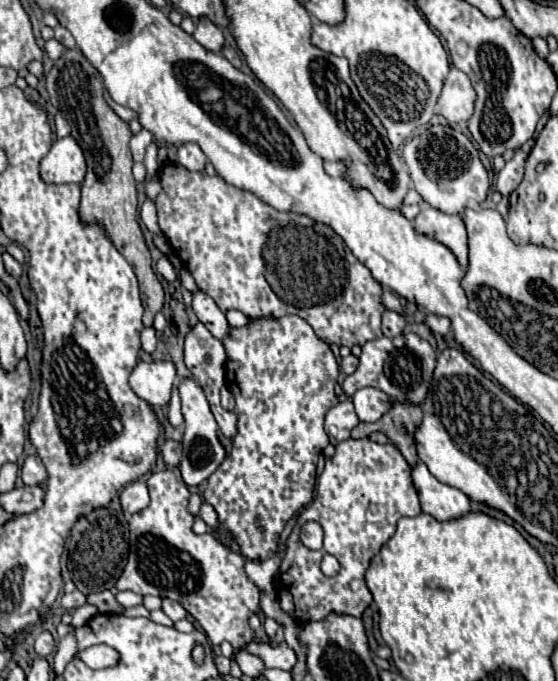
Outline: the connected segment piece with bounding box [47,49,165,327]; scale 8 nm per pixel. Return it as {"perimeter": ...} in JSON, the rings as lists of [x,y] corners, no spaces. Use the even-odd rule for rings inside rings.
{"perimeter":[[[67,49],[59,61],[55,61],[53,69],[47,75],[47,91],[51,97],[51,105],[57,107],[65,119],[71,125],[71,137],[75,137],[75,141],[79,141],[85,159],[87,159],[87,177],[83,181],[83,189],[81,189],[81,207],[79,207],[79,217],[85,225],[99,225],[103,227],[103,231],[107,233],[107,237],[111,239],[111,243],[119,249],[119,253],[131,263],[131,267],[135,269],[135,275],[139,279],[139,289],[141,289],[141,297],[143,297],[143,313],[142,322],[145,327],[153,327],[153,317],[163,309],[165,303],[165,293],[163,287],[157,279],[157,275],[153,273],[151,267],[151,255],[149,249],[145,245],[145,239],[141,235],[139,229],[139,221],[137,221],[137,181],[133,179],[131,173],[131,165],[133,165],[133,157],[129,151],[129,139],[131,139],[131,131],[127,127],[125,121],[121,121],[105,103],[103,99],[103,91],[101,91],[101,75],[99,71],[83,57],[83,53],[79,49]]]}

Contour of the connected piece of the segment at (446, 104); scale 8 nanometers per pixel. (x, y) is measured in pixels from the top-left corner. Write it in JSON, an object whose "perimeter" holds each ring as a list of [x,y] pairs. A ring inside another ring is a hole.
{"perimeter":[[[451,67],[447,79],[445,79],[445,85],[443,85],[443,93],[437,101],[439,105],[439,113],[451,123],[463,123],[463,121],[469,121],[471,115],[473,115],[473,105],[475,105],[475,89],[473,89],[473,83],[471,79]]]}

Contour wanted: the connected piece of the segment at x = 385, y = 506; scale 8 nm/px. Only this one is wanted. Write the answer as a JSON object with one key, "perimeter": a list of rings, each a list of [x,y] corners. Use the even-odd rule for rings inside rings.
{"perimeter":[[[347,439],[347,441],[339,443],[335,455],[331,459],[327,459],[325,469],[319,477],[317,497],[311,501],[311,505],[307,505],[299,513],[297,523],[287,539],[287,551],[285,551],[281,569],[279,569],[279,581],[281,581],[281,585],[285,581],[291,581],[291,583],[279,587],[281,607],[287,613],[291,613],[295,617],[295,621],[299,621],[299,623],[319,621],[319,619],[327,617],[327,613],[331,613],[331,611],[361,617],[363,611],[373,603],[373,595],[365,585],[365,571],[369,567],[369,561],[393,537],[393,533],[397,529],[397,521],[401,517],[417,517],[419,513],[421,513],[421,505],[419,505],[417,489],[411,479],[411,467],[393,443],[379,445],[371,439]],[[307,521],[317,521],[323,527],[323,531],[325,531],[323,549],[325,551],[311,551],[307,547],[303,547],[303,543],[299,539],[299,531]],[[321,553],[331,553],[341,563],[341,571],[335,577],[327,577],[319,569]]]}

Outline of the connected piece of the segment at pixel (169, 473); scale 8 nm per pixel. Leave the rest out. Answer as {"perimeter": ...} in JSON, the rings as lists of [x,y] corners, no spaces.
{"perimeter":[[[167,439],[161,447],[161,455],[169,469],[157,471],[147,479],[151,503],[129,519],[131,547],[117,589],[179,601],[207,633],[215,657],[221,655],[221,641],[229,641],[233,649],[239,651],[251,641],[247,617],[259,611],[259,589],[243,569],[243,555],[231,553],[213,535],[193,533],[195,517],[189,513],[191,493],[177,473],[183,457],[181,443]]]}

